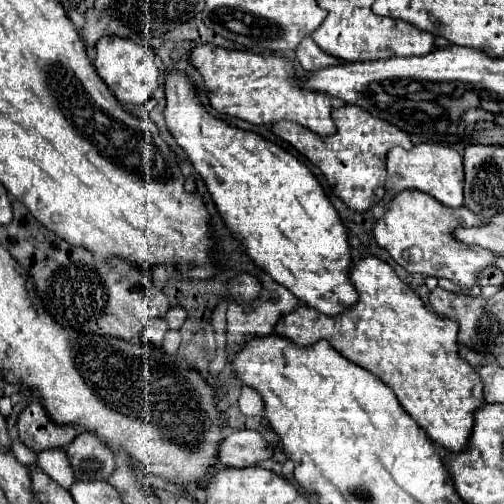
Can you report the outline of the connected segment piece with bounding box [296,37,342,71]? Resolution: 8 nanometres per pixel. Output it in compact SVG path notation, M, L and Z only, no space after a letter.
M306 37L306 41L302 41L302 45L298 45L296 57L298 57L300 65L304 67L304 71L318 71L318 69L336 67L336 65L342 63L336 57L332 57L332 55L324 53L322 49L318 49L318 45L314 45L312 37Z

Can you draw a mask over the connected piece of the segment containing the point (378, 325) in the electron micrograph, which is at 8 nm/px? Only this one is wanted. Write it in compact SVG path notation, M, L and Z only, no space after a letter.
M376 255L354 261L350 277L358 291L358 301L346 307L344 313L328 317L308 305L298 305L292 313L280 317L274 331L294 343L326 339L340 355L390 385L404 411L432 441L450 451L466 449L472 413L484 405L484 399L478 373L458 357L456 321L428 313L422 299Z

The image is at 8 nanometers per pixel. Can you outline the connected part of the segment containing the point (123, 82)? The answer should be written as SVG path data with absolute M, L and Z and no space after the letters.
M102 37L96 43L96 59L94 59L96 73L104 79L104 83L110 87L110 91L116 95L120 103L132 103L132 105L144 105L160 87L158 83L158 69L154 65L154 53L150 47L140 45L130 39L122 37Z

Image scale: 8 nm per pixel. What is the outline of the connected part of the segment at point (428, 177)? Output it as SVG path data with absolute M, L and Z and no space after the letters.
M422 143L412 147L410 151L402 147L394 147L388 153L388 179L386 179L386 191L390 197L396 197L398 193L406 189L418 189L422 193L432 195L436 201L440 201L446 207L458 209L464 203L464 169L462 169L462 155L450 147L440 147L432 143Z

